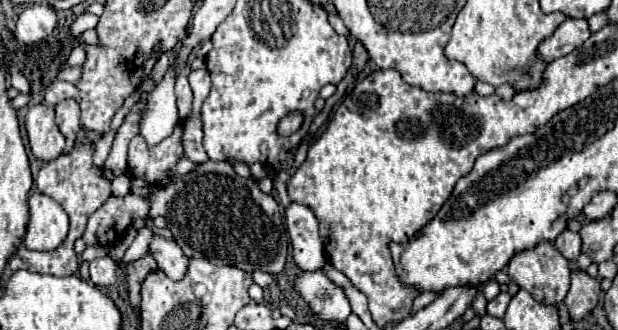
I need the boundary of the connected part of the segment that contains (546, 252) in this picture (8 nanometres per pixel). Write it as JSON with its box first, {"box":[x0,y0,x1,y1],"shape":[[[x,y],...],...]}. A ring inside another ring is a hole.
{"box":[508,241,570,305],"shape":[[[540,241],[534,249],[516,253],[508,263],[508,275],[510,275],[510,281],[514,281],[518,287],[526,289],[538,303],[544,303],[544,305],[560,305],[568,293],[568,287],[570,287],[568,261],[562,257],[562,253],[550,241]],[[546,287],[554,289],[554,303],[544,297]]]}

